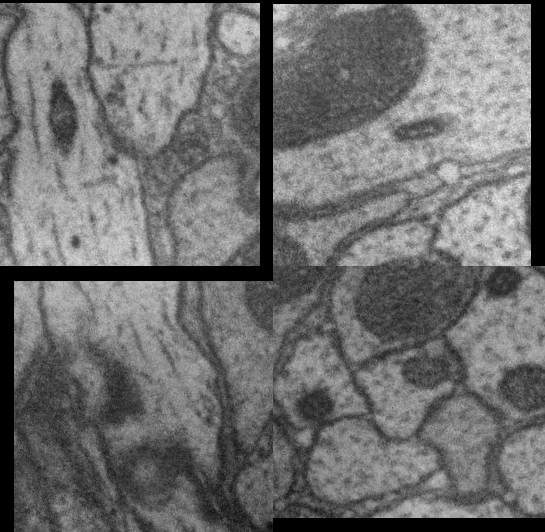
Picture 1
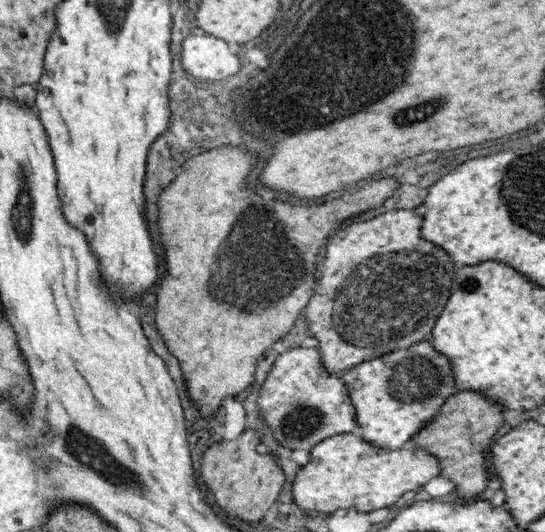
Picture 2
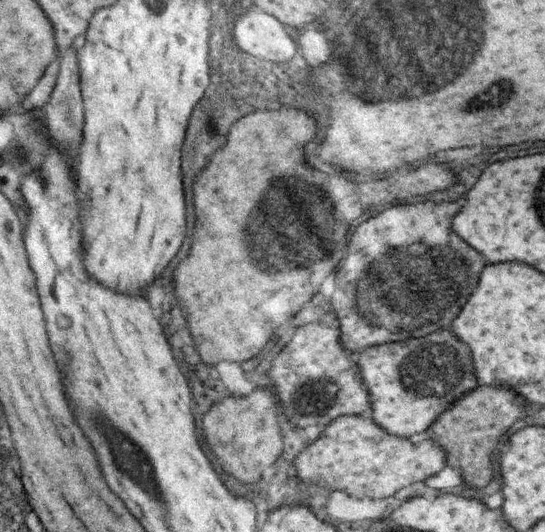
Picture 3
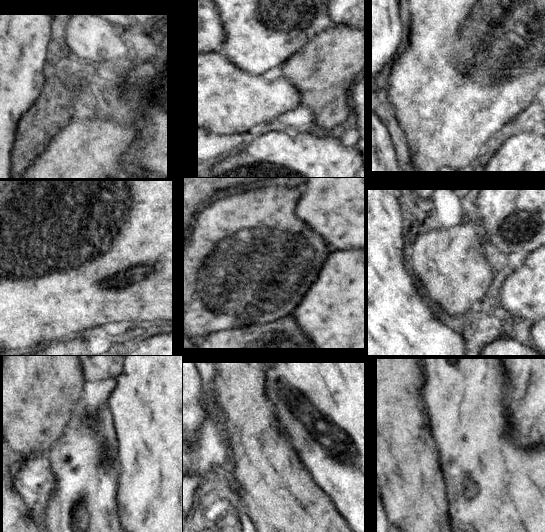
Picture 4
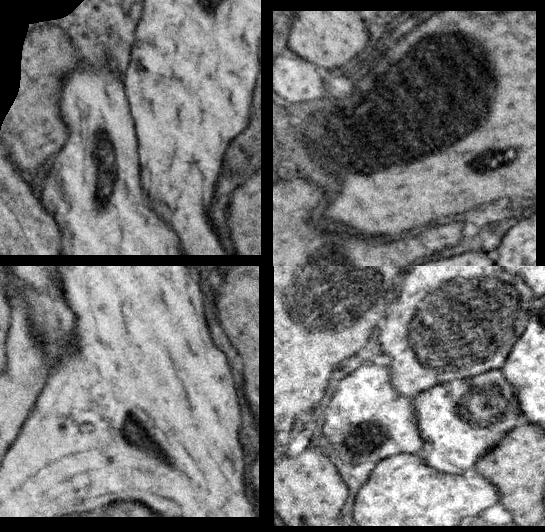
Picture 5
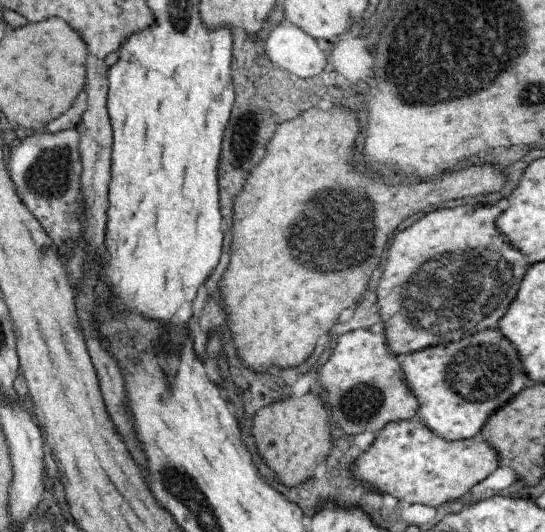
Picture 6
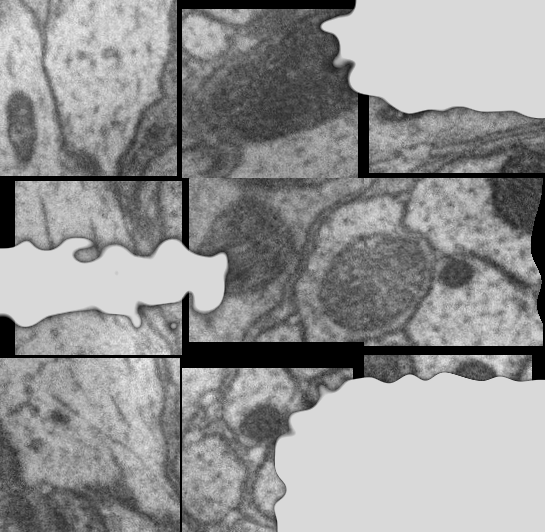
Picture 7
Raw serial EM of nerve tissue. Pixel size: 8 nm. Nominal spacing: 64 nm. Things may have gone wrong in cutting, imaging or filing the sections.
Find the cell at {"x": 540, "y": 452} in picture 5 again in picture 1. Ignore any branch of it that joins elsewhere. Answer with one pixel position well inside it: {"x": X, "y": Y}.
{"x": 464, "y": 428}

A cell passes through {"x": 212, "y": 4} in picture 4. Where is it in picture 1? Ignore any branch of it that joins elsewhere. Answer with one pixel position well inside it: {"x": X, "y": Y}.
{"x": 317, "y": 387}

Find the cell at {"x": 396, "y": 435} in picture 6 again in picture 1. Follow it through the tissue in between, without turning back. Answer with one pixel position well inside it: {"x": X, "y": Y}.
{"x": 353, "y": 459}

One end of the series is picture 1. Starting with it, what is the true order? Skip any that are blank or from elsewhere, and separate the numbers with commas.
1, 7, 5, 2, 4, 3, 6

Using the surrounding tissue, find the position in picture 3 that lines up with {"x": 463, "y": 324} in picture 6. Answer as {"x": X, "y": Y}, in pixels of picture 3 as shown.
{"x": 425, "y": 320}

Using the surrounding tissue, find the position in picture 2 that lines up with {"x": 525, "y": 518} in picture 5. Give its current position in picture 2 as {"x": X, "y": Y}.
{"x": 458, "y": 491}

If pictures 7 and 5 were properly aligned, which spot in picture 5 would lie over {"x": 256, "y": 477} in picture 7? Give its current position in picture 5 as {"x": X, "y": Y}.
{"x": 351, "y": 495}

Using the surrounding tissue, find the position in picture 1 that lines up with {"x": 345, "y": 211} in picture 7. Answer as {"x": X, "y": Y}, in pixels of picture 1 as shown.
{"x": 375, "y": 235}

